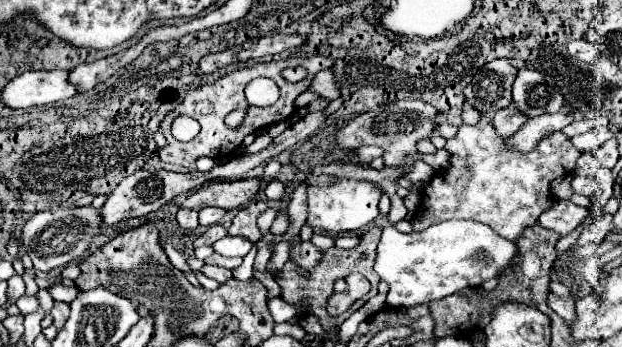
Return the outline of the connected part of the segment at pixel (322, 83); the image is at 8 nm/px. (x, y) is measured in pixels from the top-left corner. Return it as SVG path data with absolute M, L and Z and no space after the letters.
M329 69L327 71L319 71L319 75L315 75L315 79L311 81L309 91L317 93L325 101L333 101L333 99L339 97L339 89L335 85L335 77L333 77L333 73Z

